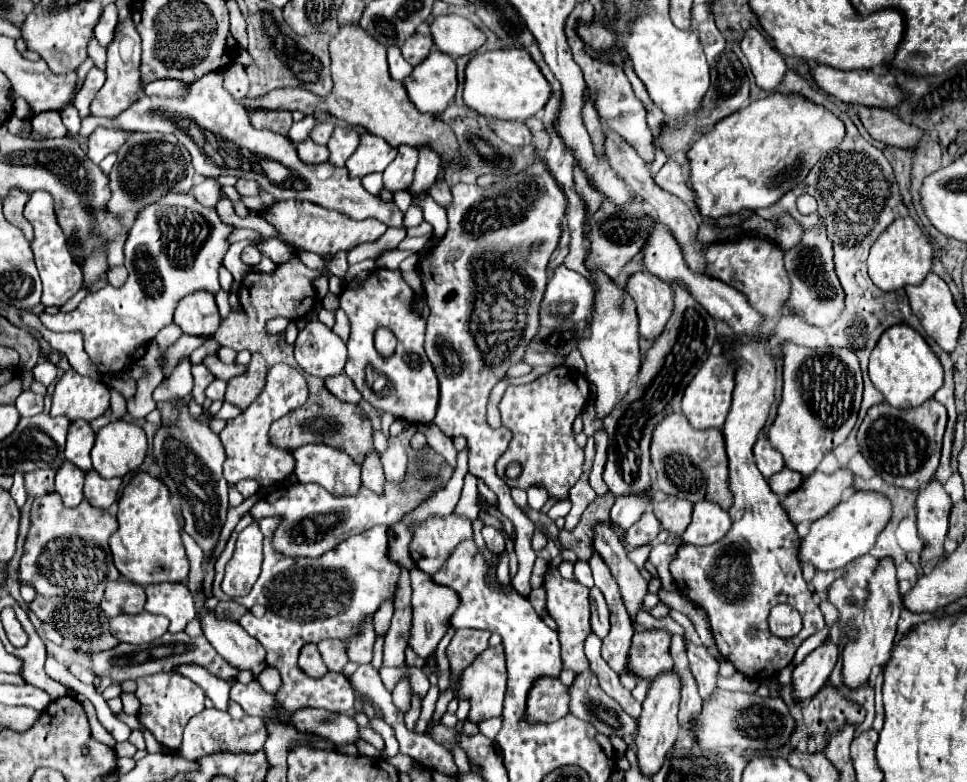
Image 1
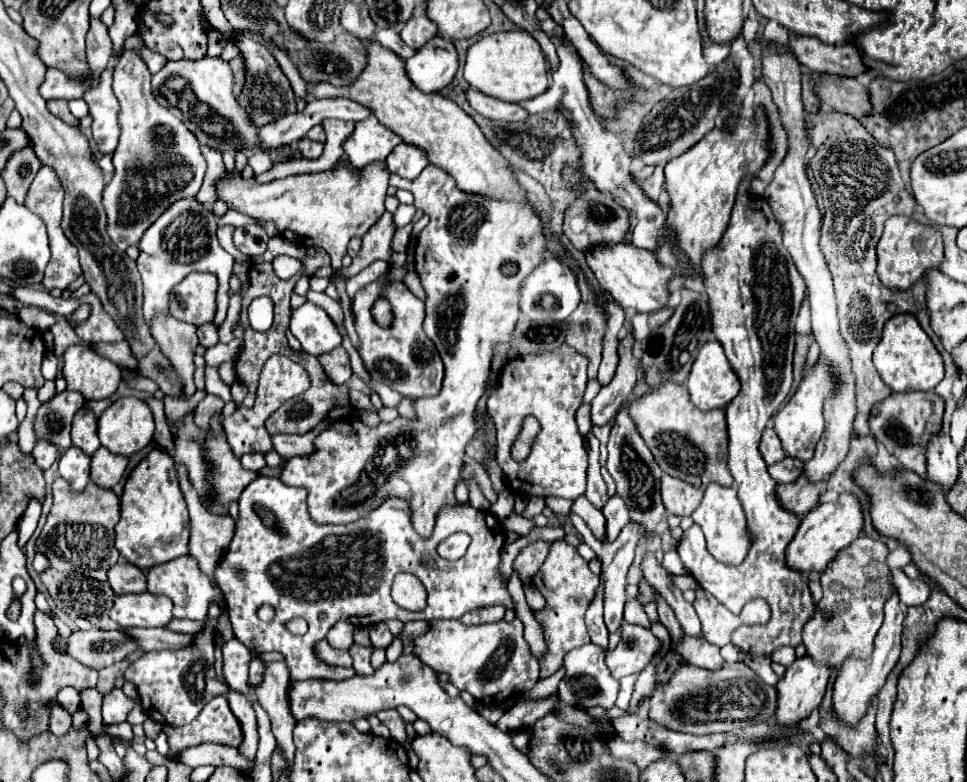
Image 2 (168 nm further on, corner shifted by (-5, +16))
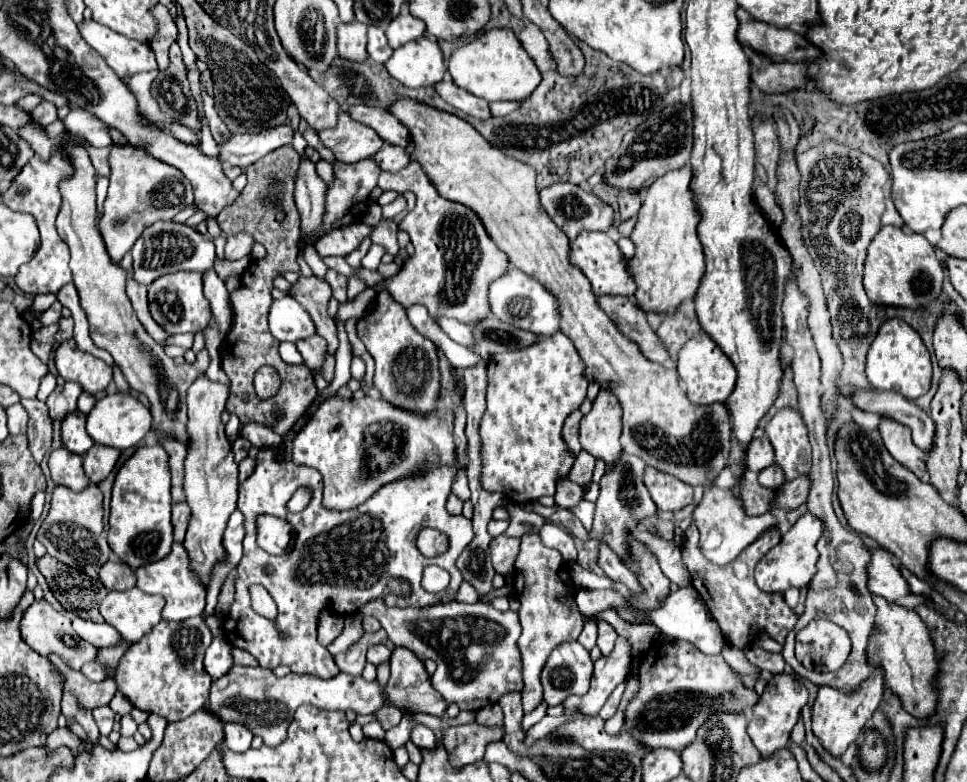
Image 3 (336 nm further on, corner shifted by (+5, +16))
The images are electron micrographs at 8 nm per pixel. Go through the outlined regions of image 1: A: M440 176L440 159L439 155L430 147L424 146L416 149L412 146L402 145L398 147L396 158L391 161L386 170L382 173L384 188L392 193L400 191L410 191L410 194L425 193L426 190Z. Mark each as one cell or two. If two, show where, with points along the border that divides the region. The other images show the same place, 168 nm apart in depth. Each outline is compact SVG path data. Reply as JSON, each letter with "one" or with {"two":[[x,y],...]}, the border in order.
{"A":{"two":[[418,149],[417,163],[411,179],[410,190]]}}

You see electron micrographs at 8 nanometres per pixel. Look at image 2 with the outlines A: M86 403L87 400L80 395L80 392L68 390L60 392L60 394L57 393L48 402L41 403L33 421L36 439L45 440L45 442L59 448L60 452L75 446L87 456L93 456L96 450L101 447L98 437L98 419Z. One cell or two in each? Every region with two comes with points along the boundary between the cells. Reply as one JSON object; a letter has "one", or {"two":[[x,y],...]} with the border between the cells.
{"A":{"two":[[86,404],[74,414],[70,423],[70,441],[73,445]]}}

